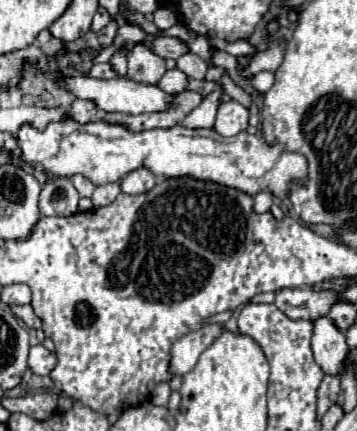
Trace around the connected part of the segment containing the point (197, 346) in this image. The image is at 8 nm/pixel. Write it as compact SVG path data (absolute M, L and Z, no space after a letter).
M211 324L203 326L197 332L189 332L181 336L173 346L171 346L171 362L169 362L169 372L173 376L183 376L191 372L197 364L199 354L215 340L215 334L219 334L221 324Z

